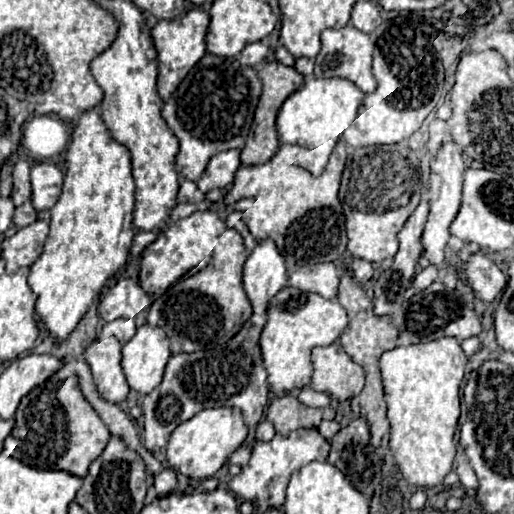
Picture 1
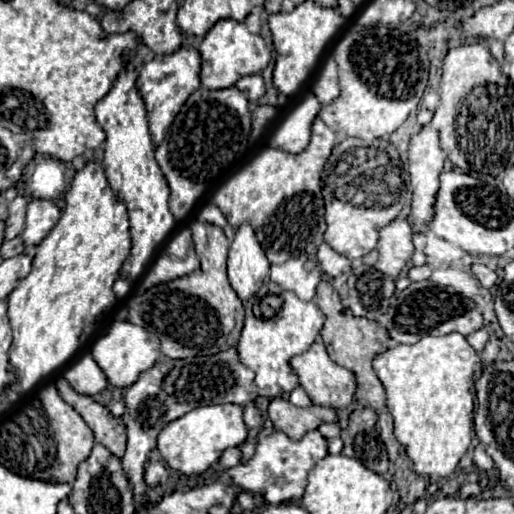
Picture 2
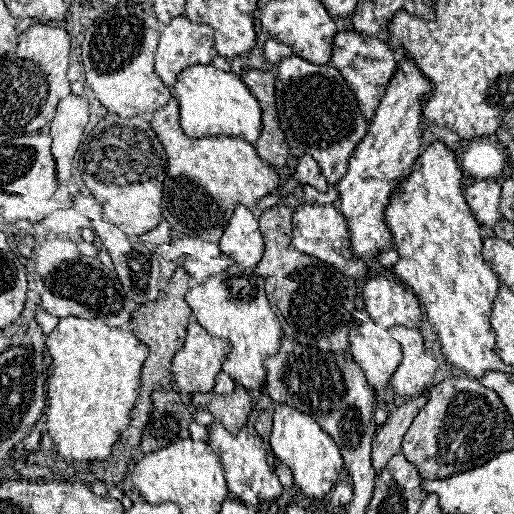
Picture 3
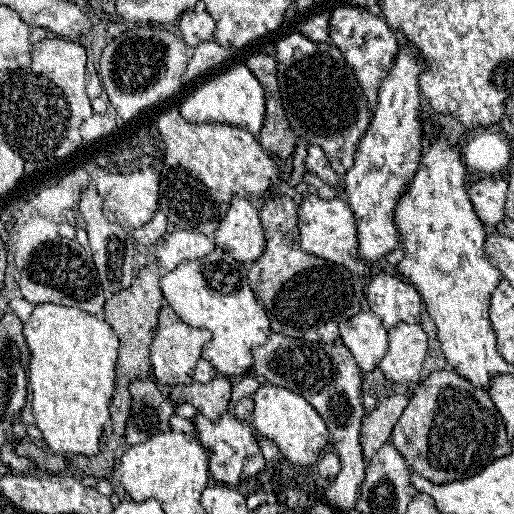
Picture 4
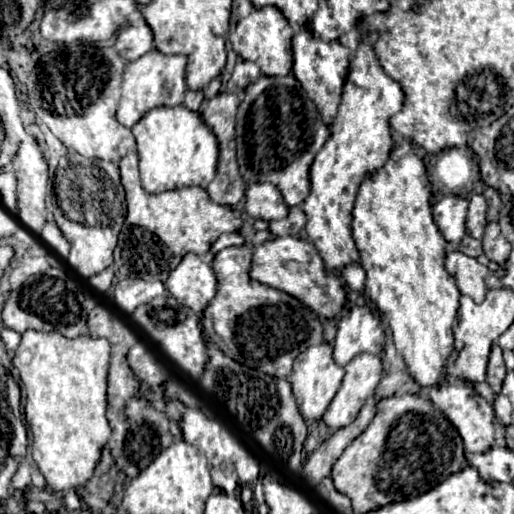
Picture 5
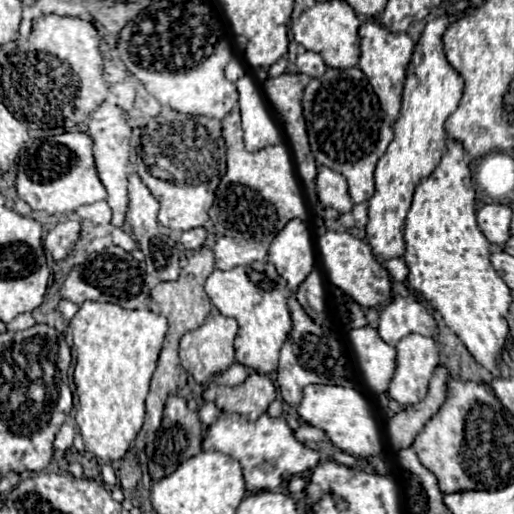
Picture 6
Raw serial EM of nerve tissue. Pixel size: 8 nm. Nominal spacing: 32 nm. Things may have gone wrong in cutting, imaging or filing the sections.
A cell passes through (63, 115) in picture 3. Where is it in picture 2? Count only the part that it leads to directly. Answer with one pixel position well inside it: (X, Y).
(425, 158)

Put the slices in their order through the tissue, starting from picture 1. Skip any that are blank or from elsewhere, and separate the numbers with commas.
1, 6, 5, 2, 3, 4

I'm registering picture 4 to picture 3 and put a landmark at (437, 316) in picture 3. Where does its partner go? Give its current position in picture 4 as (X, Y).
(437, 310)

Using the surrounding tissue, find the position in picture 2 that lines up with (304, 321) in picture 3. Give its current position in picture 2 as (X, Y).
(209, 338)

